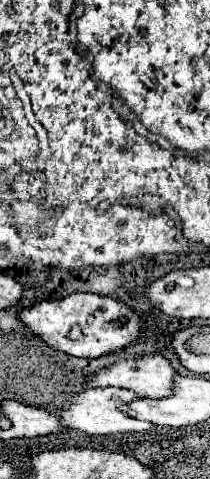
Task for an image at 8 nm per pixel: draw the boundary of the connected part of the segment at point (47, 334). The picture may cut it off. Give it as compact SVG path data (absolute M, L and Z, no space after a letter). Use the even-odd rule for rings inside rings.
M70 294L62 300L38 302L18 310L16 316L34 336L44 340L48 346L78 358L98 358L112 350L126 348L138 340L140 332L140 322L136 320L134 310L114 298L100 294ZM120 318L126 318L126 324L122 322L116 326L114 322Z

